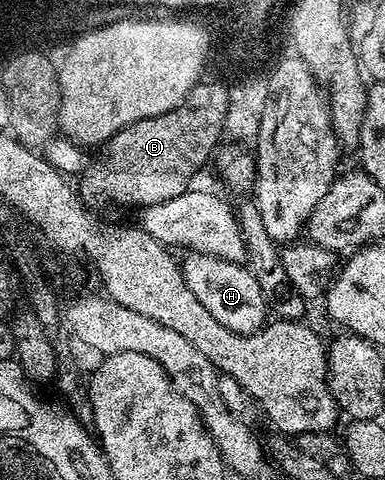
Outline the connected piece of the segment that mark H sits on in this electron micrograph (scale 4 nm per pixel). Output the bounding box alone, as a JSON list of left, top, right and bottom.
[179,252,267,334]

